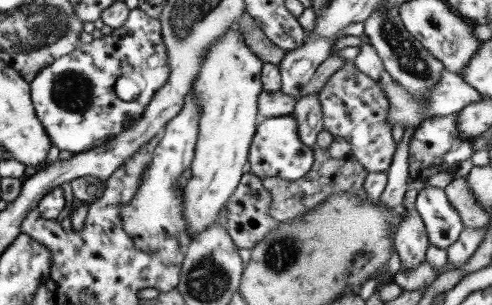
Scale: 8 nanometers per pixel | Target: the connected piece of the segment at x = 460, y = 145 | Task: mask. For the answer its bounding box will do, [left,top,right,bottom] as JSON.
[407,113,476,186]

